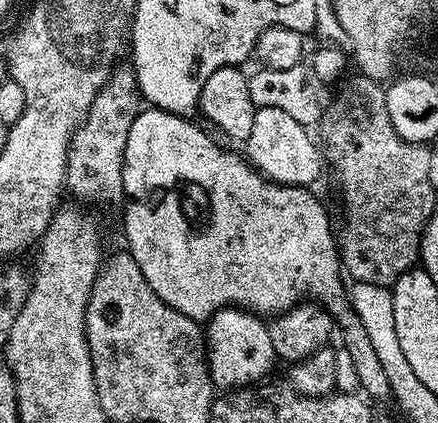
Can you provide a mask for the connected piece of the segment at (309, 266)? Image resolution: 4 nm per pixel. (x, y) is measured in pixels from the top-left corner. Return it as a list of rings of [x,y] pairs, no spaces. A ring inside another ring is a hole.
[[[149,106],[137,115],[135,122],[131,122],[131,134],[127,134],[127,150],[123,162],[125,240],[129,243],[126,244],[127,251],[135,258],[139,270],[143,270],[143,278],[147,278],[147,286],[151,286],[151,290],[155,290],[155,294],[159,298],[163,298],[163,302],[167,306],[179,310],[179,314],[187,314],[187,318],[198,322],[208,321],[209,317],[214,316],[221,308],[230,306],[244,308],[246,312],[254,314],[266,314],[265,312],[280,314],[286,312],[289,308],[294,308],[295,305],[302,303],[306,298],[312,297],[316,303],[327,309],[330,316],[340,327],[341,324],[345,327],[345,342],[343,344],[349,350],[351,361],[360,376],[360,391],[370,401],[388,401],[392,394],[391,385],[387,382],[386,371],[383,370],[374,347],[371,346],[366,327],[363,326],[359,320],[359,315],[356,314],[350,304],[350,297],[347,295],[347,284],[343,279],[339,244],[335,239],[335,232],[329,229],[329,216],[325,213],[324,206],[309,193],[312,191],[308,187],[274,182],[262,176],[252,164],[242,159],[240,155],[237,155],[237,157],[232,156],[229,152],[224,152],[199,125],[192,124],[191,121],[192,119],[176,116],[174,112],[164,112],[162,108]]]

